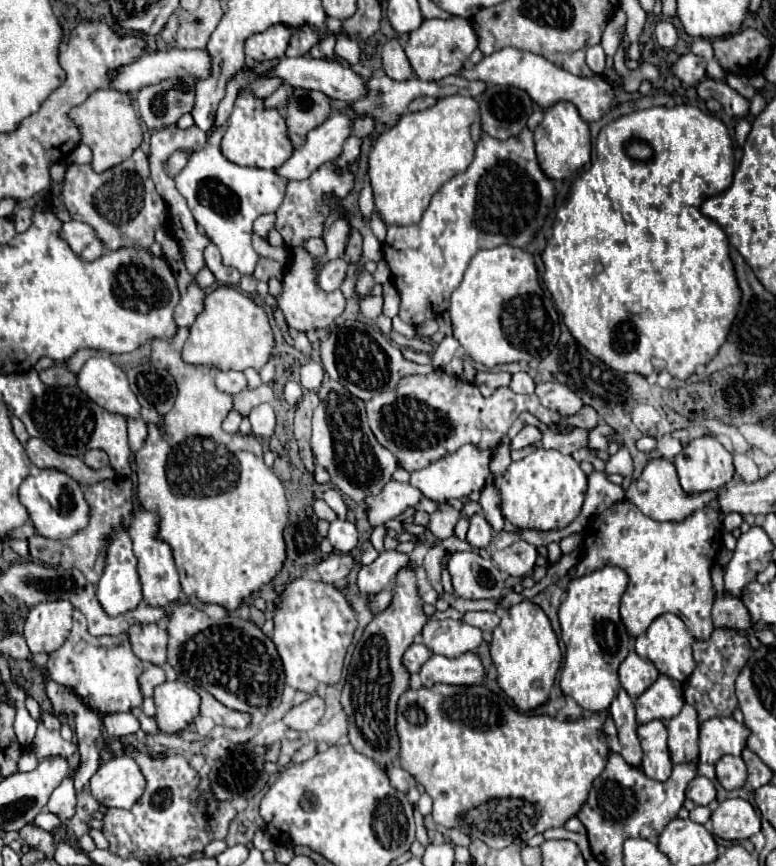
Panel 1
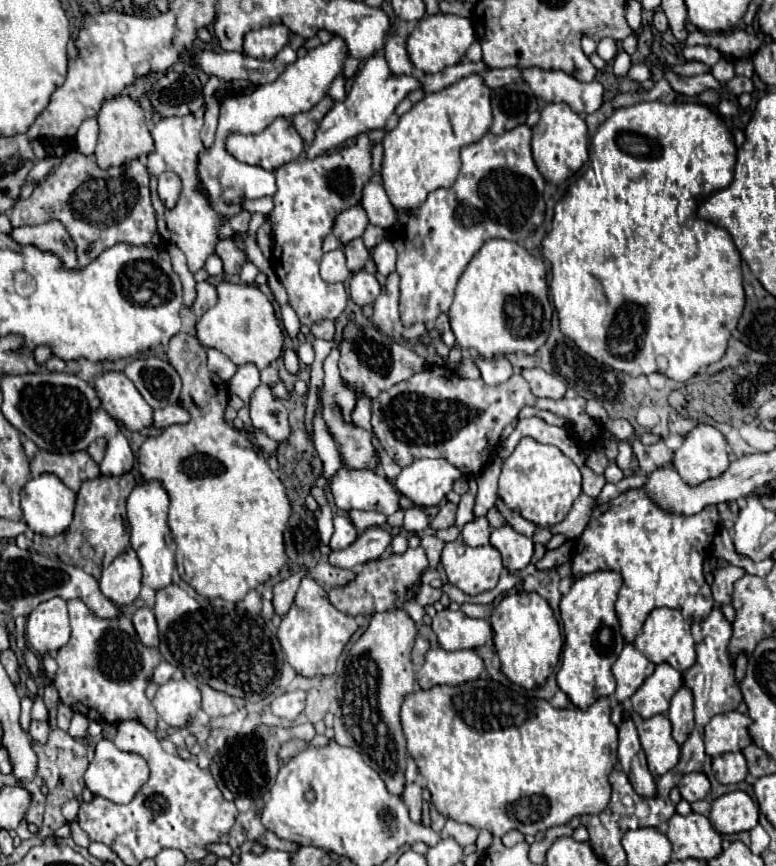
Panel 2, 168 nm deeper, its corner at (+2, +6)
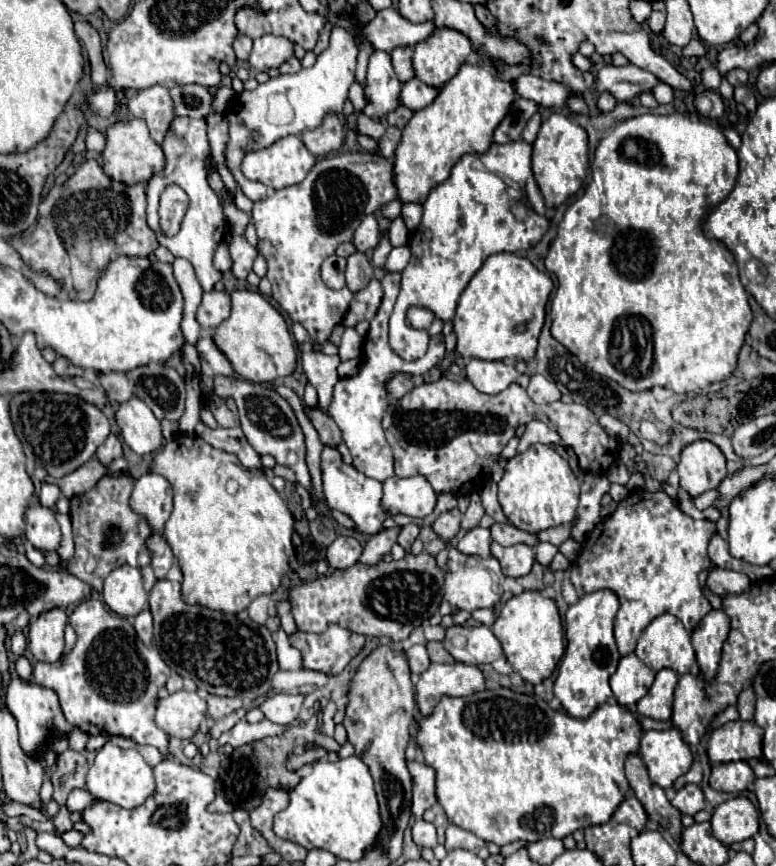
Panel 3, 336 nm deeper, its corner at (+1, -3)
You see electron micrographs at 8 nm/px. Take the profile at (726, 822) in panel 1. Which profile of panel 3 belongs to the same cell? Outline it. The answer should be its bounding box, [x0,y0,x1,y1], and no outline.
[710,797,758,845]

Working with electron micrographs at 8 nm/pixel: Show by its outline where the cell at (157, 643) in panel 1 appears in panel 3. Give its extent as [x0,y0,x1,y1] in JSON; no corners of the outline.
[134,609,152,645]

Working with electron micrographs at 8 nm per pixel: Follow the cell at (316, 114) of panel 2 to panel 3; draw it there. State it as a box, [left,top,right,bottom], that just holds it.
[302,115,346,155]

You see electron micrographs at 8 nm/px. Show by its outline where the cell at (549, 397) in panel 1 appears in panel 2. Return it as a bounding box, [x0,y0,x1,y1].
[523,368,565,400]

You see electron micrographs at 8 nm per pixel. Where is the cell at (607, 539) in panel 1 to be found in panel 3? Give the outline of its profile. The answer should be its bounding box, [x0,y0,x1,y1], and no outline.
[570,489,716,655]

